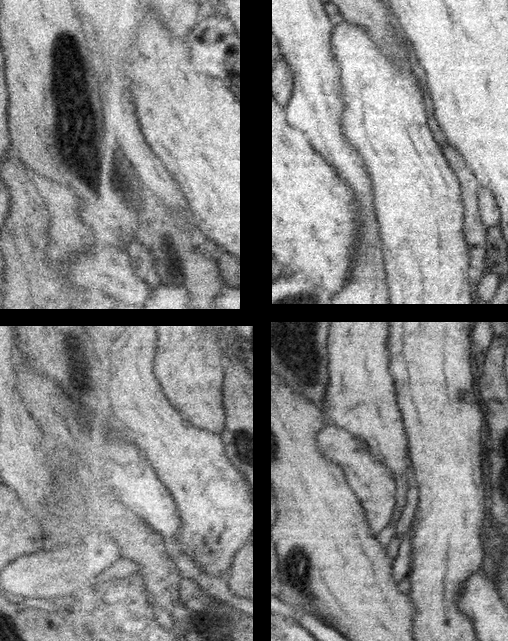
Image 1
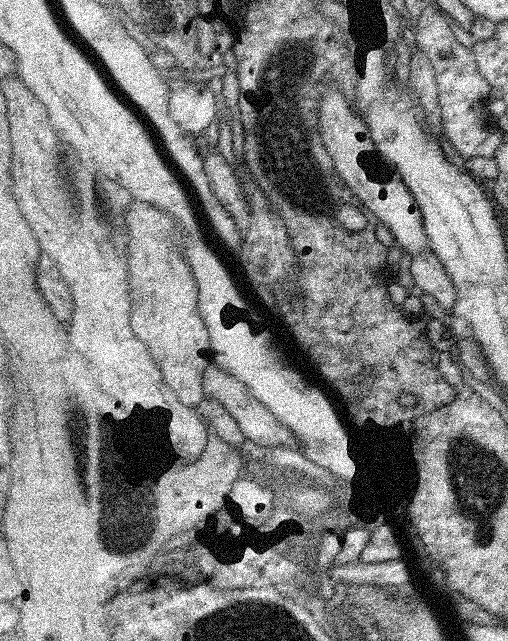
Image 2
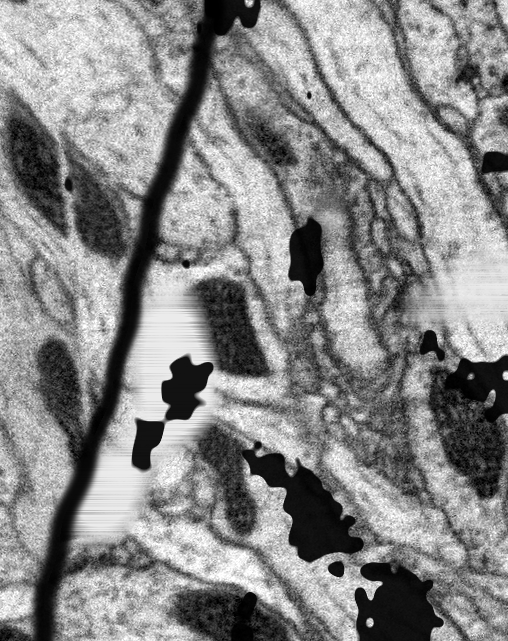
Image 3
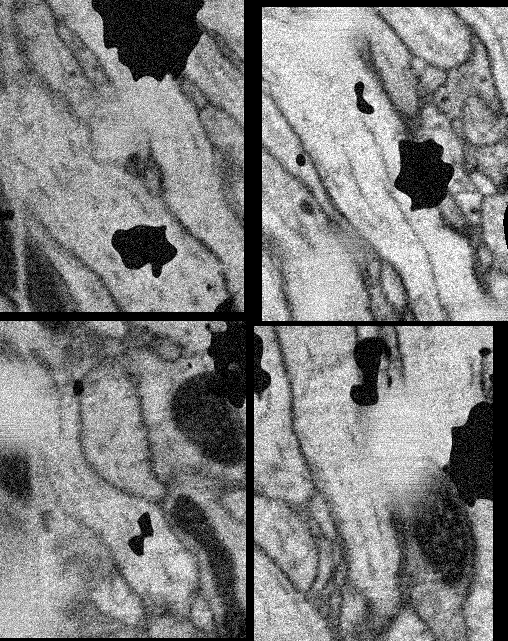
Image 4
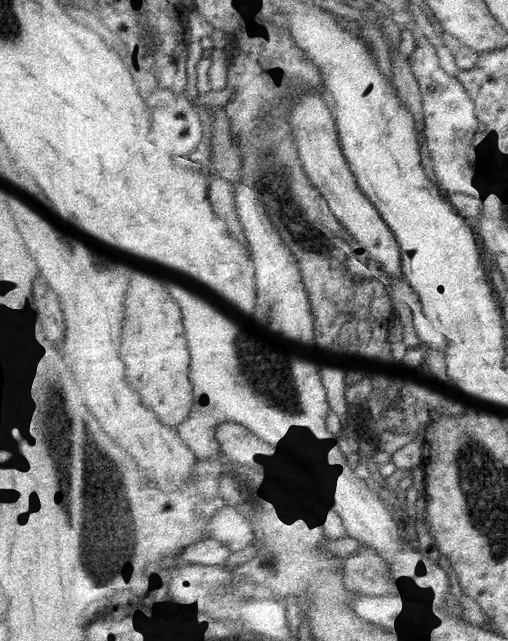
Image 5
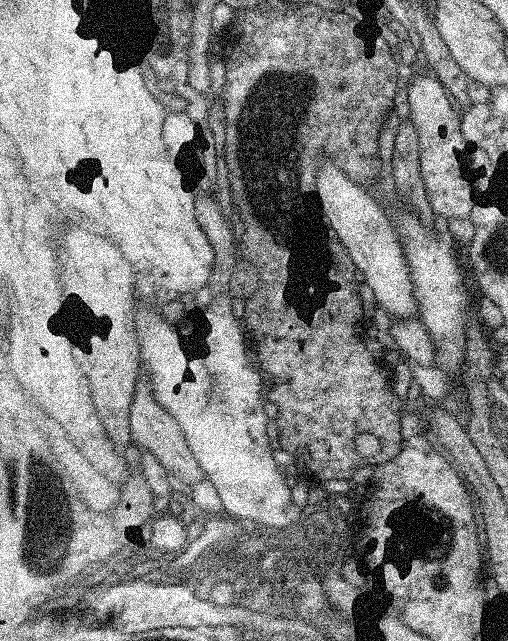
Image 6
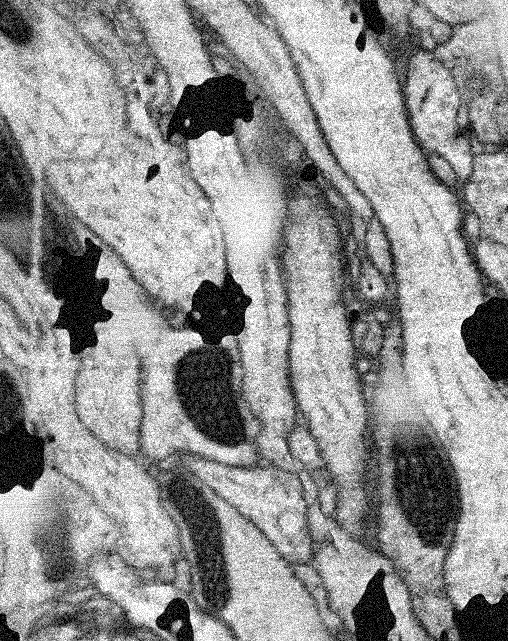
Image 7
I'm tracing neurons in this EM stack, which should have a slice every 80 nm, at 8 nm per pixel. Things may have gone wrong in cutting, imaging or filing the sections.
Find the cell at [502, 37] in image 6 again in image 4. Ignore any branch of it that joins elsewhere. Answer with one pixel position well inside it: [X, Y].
[432, 30]

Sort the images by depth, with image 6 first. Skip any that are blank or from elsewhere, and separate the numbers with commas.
6, 2, 5, 3, 7, 4, 1

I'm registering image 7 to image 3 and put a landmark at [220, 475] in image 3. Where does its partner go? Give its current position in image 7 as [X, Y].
[198, 540]

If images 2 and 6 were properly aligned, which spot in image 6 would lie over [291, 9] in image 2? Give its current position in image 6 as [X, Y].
[285, 48]

